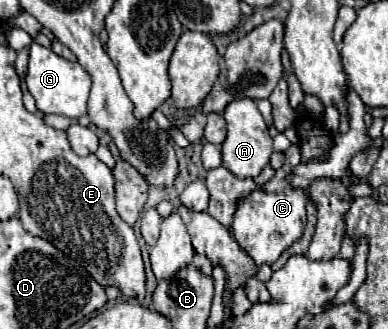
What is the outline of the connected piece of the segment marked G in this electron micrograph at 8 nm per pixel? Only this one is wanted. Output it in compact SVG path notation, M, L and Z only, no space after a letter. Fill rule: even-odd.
M36 40L30 44L28 70L26 70L24 82L26 82L28 92L34 96L38 110L42 110L44 114L62 114L72 120L86 114L86 100L90 92L88 72L78 62L70 62L54 54L50 48L40 46Z

